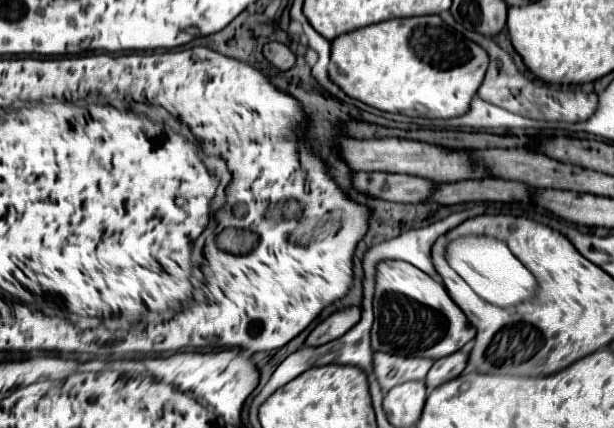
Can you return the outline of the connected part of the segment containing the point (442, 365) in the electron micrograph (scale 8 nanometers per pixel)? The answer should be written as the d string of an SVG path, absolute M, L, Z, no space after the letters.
M459 350L459 352L455 352L455 354L449 354L449 356L445 356L445 358L435 360L433 368L429 370L429 374L427 374L427 378L425 378L427 390L431 392L431 390L437 388L439 384L457 378L457 376L465 370L467 358L469 358L469 356Z

